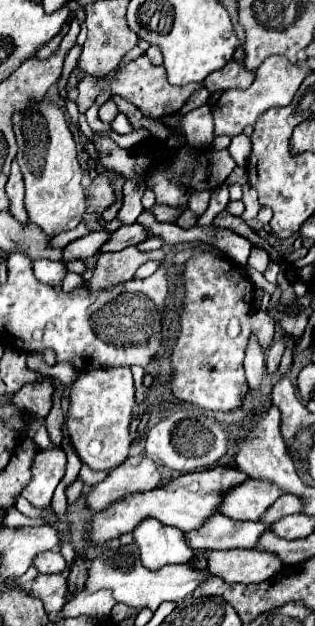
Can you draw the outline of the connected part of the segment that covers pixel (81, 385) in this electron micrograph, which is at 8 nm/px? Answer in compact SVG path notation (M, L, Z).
M127 366L113 370L87 370L81 372L69 392L69 416L67 416L67 432L69 440L89 468L107 470L119 466L133 442L129 434L129 422L135 406L135 388L133 376Z

